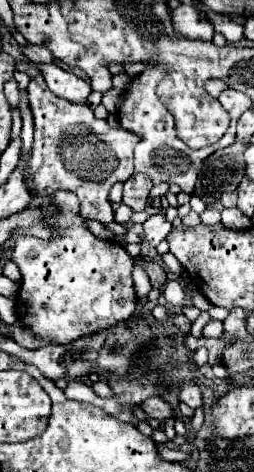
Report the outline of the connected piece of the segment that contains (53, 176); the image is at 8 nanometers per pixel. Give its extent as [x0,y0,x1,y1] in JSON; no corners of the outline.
[28,74,138,224]

